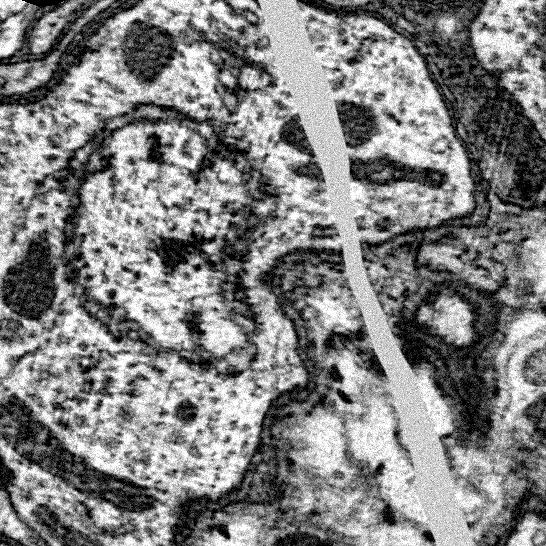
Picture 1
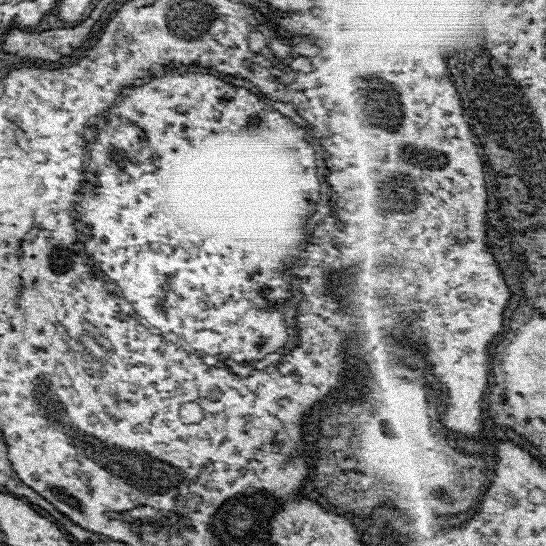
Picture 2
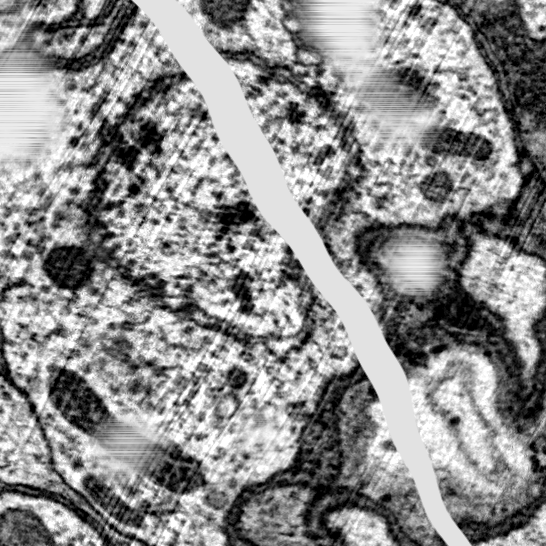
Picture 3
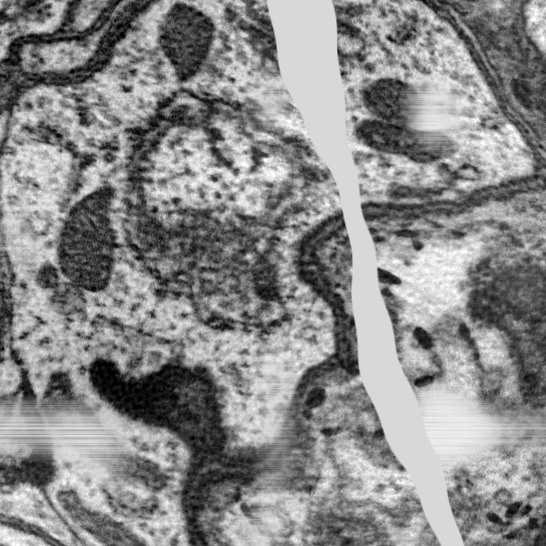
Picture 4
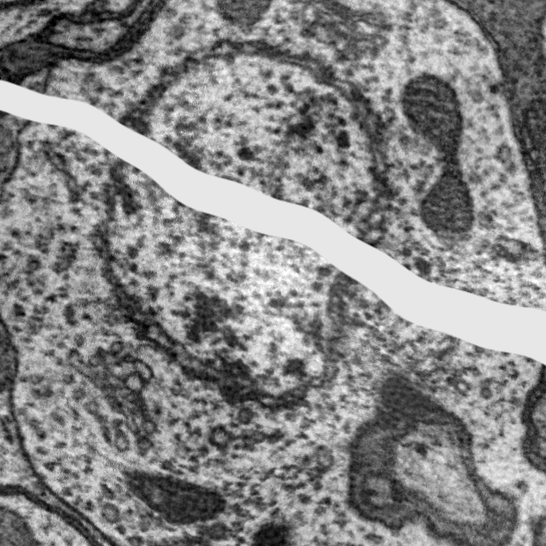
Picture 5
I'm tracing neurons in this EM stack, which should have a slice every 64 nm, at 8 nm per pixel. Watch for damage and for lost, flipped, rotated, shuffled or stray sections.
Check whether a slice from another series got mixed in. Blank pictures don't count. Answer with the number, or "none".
none

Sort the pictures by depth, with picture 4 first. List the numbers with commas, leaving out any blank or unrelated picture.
4, 1, 3, 2, 5

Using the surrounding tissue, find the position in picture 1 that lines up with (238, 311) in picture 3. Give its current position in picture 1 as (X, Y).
(187, 344)

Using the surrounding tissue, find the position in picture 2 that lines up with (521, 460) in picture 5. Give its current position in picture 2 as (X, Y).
(487, 418)

